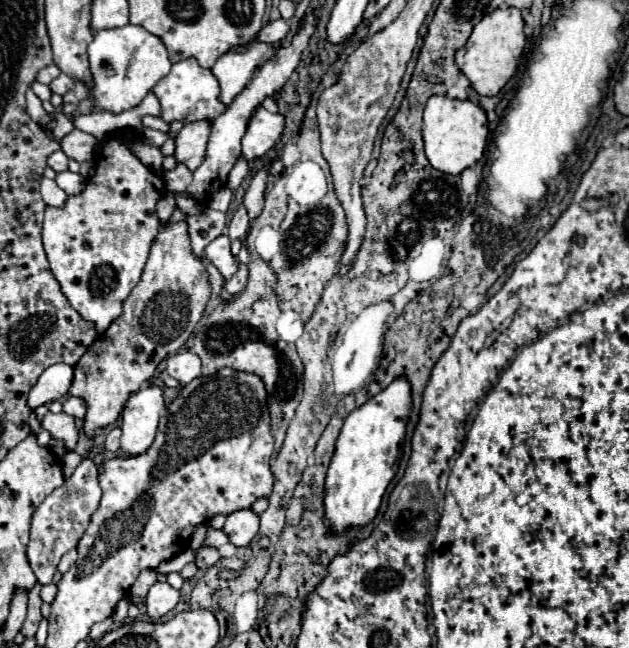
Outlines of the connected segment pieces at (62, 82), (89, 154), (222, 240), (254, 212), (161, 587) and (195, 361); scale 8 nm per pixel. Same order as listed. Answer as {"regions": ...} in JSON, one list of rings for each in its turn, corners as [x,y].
{"regions":[[[[59,74],[51,84],[49,84],[49,88],[55,92],[55,94],[67,94],[69,90],[73,90],[75,88],[75,82],[67,76],[67,74]]],[[[73,130],[61,140],[61,150],[69,158],[75,158],[77,162],[87,162],[95,156],[97,144],[99,144],[99,140],[95,136],[81,132],[81,130]]],[[[225,234],[219,236],[219,238],[215,238],[205,248],[205,256],[223,274],[225,280],[229,280],[229,276],[233,276],[233,272],[237,272],[237,256],[233,256],[233,252],[231,252],[231,240]]],[[[265,166],[263,170],[259,170],[253,180],[251,180],[251,186],[249,190],[245,192],[245,208],[249,212],[249,218],[253,220],[255,216],[259,216],[261,208],[263,208],[263,194],[265,194],[265,184],[267,184],[267,174],[269,174],[269,166]]],[[[155,582],[145,598],[147,604],[147,616],[149,618],[161,618],[165,616],[169,610],[173,610],[179,602],[181,594],[179,590],[175,590],[173,586],[169,586],[167,582]]],[[[179,350],[167,358],[167,372],[181,384],[189,384],[193,378],[201,376],[201,358],[191,350]]]]}

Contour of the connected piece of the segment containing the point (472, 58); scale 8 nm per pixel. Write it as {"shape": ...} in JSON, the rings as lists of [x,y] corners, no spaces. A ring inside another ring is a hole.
{"shape":[[[497,8],[473,28],[467,44],[455,54],[455,64],[469,78],[477,94],[495,96],[515,74],[517,60],[523,48],[525,48],[525,34],[523,34],[521,10]]]}

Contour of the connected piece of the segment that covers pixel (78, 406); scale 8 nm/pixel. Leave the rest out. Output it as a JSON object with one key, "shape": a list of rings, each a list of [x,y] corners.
{"shape":[[[69,396],[69,398],[63,402],[63,412],[65,412],[65,414],[71,414],[71,416],[75,416],[75,418],[83,418],[83,416],[85,416],[85,410],[87,410],[87,406],[85,406],[85,402],[83,402],[81,398]]]}

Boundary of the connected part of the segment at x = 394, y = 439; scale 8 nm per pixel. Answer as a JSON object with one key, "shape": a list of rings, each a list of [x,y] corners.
{"shape":[[[399,376],[347,416],[325,480],[325,518],[333,534],[349,526],[365,526],[375,518],[381,498],[397,472],[397,458],[405,440],[411,406],[411,384],[405,376]]]}

